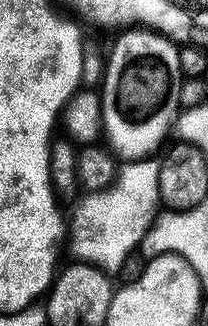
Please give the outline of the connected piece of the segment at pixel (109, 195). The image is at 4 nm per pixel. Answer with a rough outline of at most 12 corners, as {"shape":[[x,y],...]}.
{"shape":[[160,161],[120,167],[71,214],[73,258],[114,272],[145,238]]}

